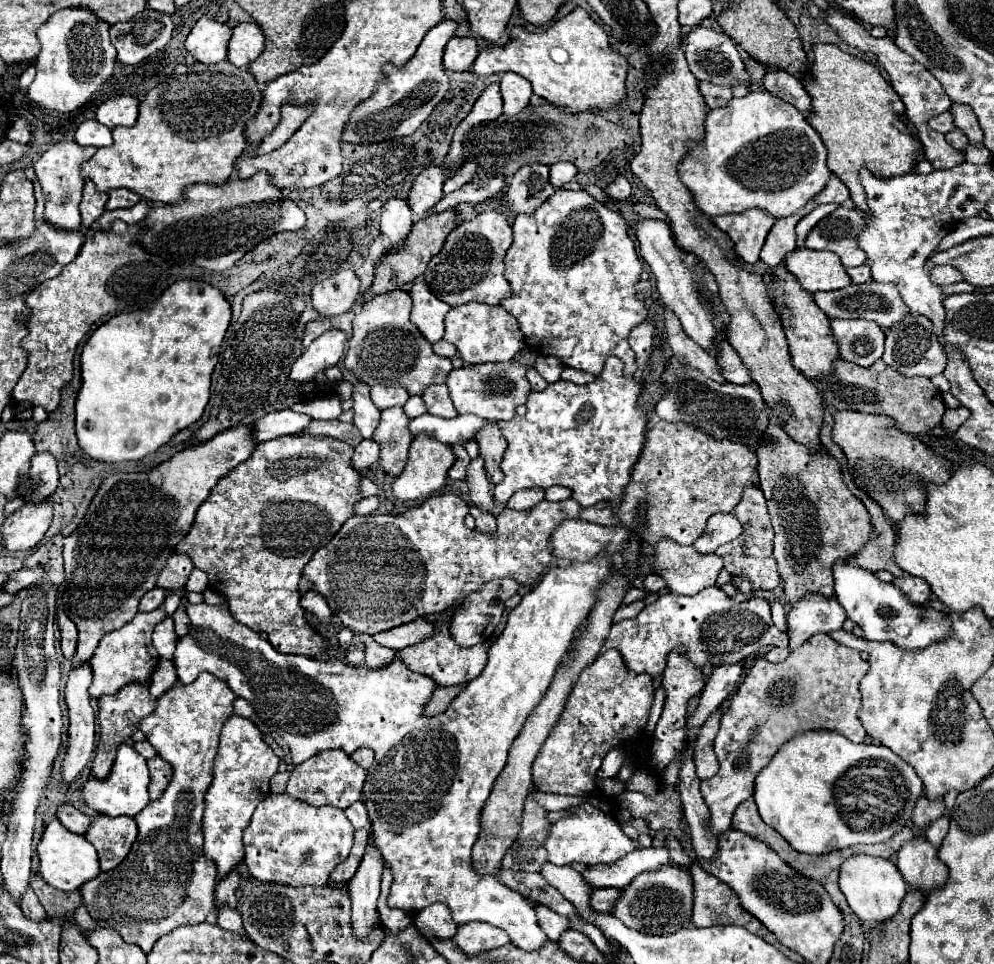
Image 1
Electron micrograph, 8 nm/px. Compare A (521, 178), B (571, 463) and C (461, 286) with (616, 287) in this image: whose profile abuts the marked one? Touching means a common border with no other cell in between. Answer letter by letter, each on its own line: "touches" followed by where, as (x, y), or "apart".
A: touches (535, 209)
B: touches (622, 363)
C: touches (504, 264)

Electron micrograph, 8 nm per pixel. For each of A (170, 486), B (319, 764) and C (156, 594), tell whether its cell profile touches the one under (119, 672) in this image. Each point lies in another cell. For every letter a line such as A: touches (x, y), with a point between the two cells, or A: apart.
A: touches (108, 632)
B: apart
C: touches (149, 611)

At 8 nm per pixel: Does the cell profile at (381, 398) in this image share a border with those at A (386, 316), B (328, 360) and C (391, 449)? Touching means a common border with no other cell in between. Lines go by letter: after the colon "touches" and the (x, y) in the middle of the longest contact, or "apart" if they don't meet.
A: touches (392, 386)
B: apart
C: touches (391, 407)

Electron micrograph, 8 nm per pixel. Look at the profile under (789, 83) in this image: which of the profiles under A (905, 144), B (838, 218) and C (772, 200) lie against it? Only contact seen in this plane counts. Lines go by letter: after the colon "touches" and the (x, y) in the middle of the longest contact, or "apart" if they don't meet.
A: touches (808, 95)
B: apart
C: touches (786, 101)

